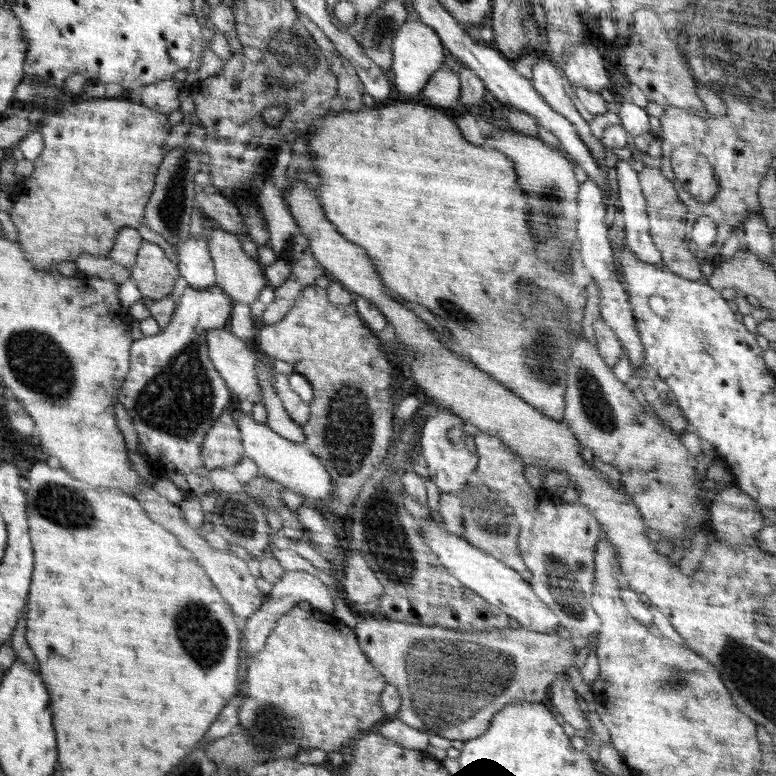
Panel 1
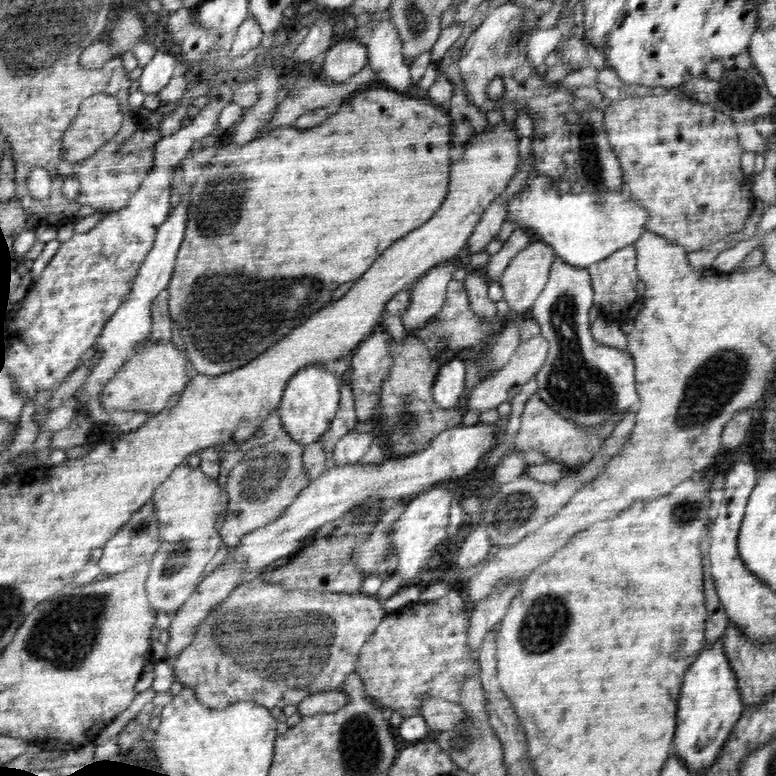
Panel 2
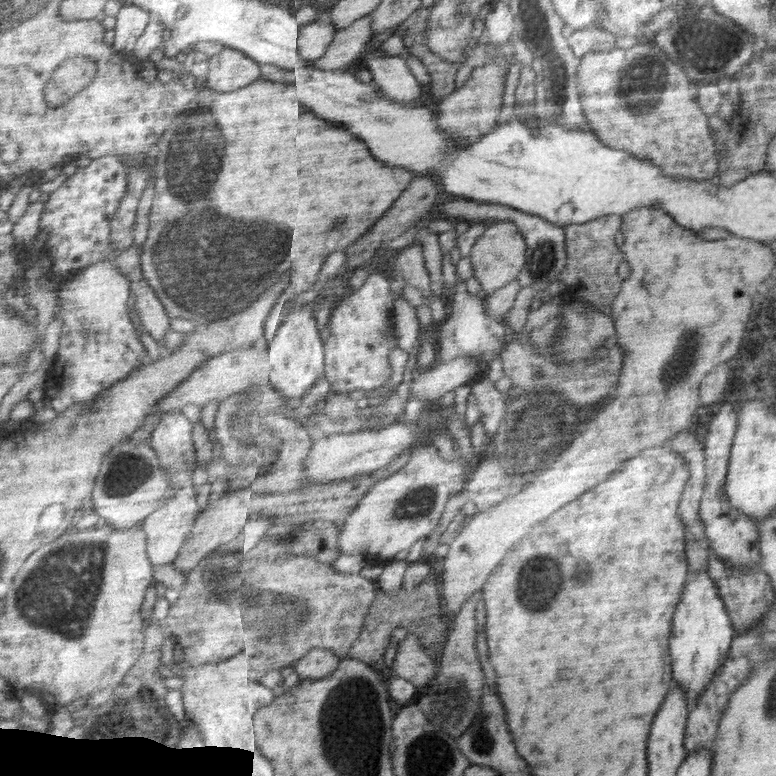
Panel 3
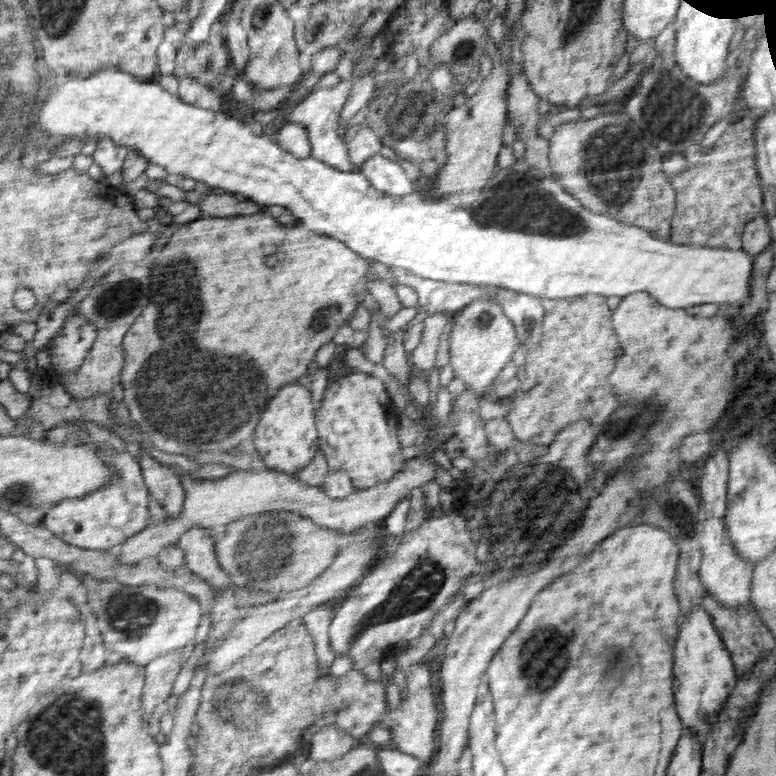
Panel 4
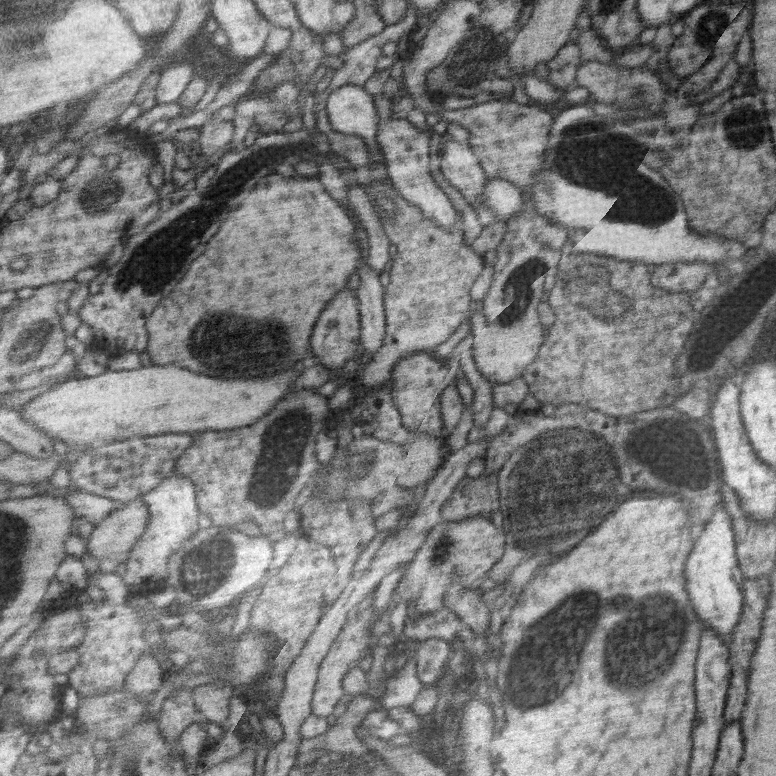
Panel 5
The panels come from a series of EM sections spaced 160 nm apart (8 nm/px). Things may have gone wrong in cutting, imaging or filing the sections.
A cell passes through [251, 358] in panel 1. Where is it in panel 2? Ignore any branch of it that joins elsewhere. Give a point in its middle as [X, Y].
[530, 356]

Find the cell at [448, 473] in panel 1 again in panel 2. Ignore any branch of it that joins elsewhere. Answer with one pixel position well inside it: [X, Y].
[310, 400]

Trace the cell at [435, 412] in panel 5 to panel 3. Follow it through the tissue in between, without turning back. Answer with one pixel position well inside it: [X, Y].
[355, 356]

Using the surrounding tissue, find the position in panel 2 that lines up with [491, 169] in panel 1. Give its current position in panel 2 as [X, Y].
[291, 140]

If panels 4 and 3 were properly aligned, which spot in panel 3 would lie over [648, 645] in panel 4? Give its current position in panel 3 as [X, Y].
[643, 570]

